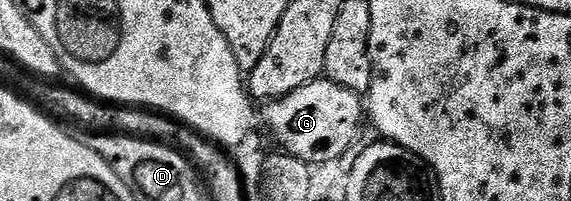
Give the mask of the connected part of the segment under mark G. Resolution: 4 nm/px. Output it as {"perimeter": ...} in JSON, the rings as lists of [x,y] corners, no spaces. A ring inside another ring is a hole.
{"perimeter":[[[325,77],[314,79],[301,89],[293,89],[280,99],[270,100],[262,108],[261,119],[271,126],[275,139],[282,150],[307,164],[321,161],[337,161],[365,123],[365,103],[349,89],[329,81]]]}

